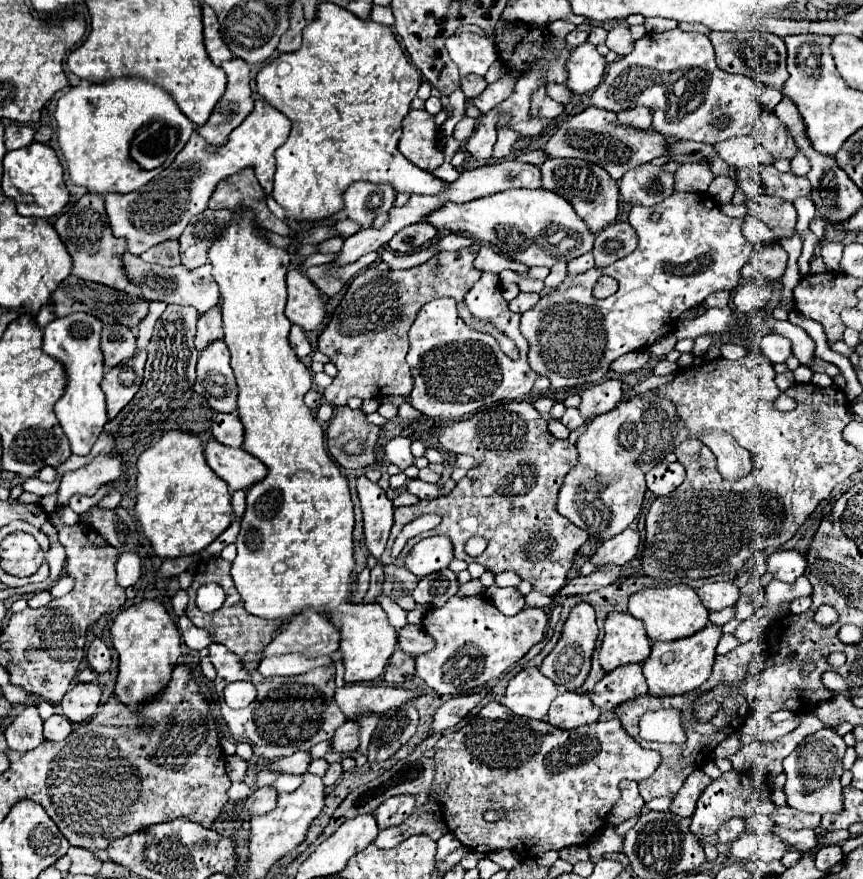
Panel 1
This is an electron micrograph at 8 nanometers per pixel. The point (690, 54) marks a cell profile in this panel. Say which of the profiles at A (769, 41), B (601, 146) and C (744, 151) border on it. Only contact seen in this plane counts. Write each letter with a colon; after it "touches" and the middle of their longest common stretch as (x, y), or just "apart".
A: touches (724, 69)
B: touches (602, 108)
C: touches (733, 137)

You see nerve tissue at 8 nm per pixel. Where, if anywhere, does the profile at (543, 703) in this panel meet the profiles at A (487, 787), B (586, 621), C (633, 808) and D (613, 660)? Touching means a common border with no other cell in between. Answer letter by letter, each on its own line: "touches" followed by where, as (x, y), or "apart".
A: touches (517, 714)
B: touches (549, 678)
C: apart
D: apart

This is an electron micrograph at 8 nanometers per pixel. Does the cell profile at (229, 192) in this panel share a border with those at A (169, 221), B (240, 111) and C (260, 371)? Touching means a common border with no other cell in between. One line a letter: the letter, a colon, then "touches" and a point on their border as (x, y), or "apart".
A: touches (232, 175)
B: apart
C: touches (253, 215)

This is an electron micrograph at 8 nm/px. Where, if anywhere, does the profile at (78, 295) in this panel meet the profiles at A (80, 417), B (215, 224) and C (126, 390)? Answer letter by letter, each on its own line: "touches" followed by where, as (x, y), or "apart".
A: touches (84, 312)
B: apart
C: touches (144, 317)

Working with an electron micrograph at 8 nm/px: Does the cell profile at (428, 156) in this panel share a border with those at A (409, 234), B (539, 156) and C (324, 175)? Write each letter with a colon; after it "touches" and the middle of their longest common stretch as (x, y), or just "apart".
A: apart
B: apart
C: touches (403, 154)

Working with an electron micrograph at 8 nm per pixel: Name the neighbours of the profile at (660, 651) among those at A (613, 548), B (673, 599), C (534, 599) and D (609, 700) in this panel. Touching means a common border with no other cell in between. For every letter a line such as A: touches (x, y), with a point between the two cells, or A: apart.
A: apart
B: touches (681, 638)
C: apart
D: touches (644, 678)

